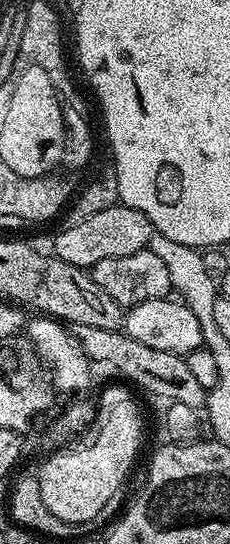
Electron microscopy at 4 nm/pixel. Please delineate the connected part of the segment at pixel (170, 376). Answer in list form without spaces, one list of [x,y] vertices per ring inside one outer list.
[[[79,324],[72,327],[71,333],[77,337],[77,343],[83,348],[83,352],[89,357],[90,363],[106,362],[113,370],[122,374],[126,383],[134,387],[142,386],[149,394],[158,394],[164,400],[193,404],[201,408],[206,405],[206,391],[199,380],[189,371],[171,372],[167,364],[158,361],[156,350],[147,348],[147,344],[139,344],[139,340],[131,340],[121,330],[108,330],[107,328],[87,328],[87,324]]]

